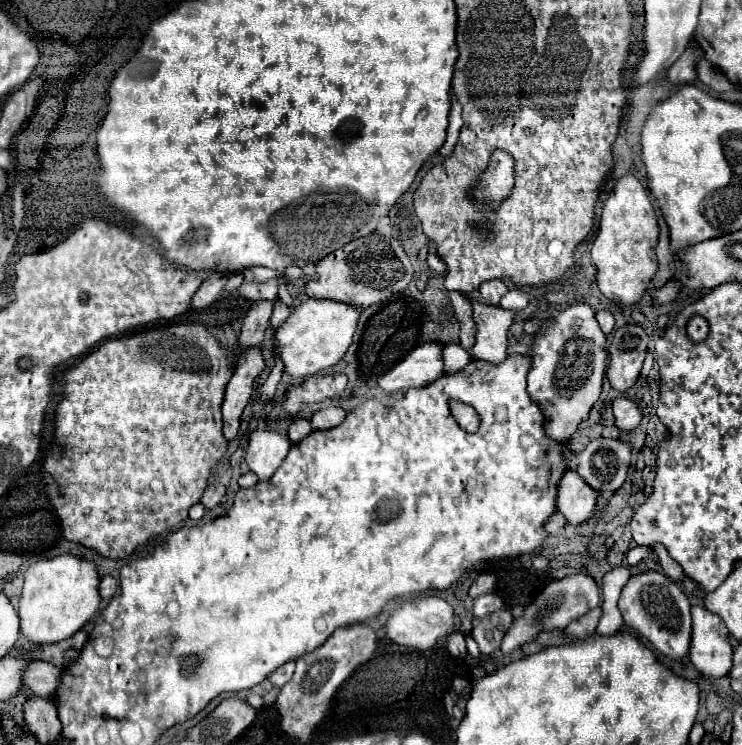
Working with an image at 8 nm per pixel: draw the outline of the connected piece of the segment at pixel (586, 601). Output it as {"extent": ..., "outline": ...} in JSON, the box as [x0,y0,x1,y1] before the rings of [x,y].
{"extent":[500,574,600,656],"outline":[[[572,574],[572,576],[566,576],[562,580],[550,582],[542,590],[542,594],[536,598],[536,602],[532,602],[526,608],[524,616],[514,618],[512,628],[506,632],[506,636],[504,636],[502,644],[500,644],[500,650],[502,650],[504,656],[508,656],[508,654],[512,654],[514,648],[530,642],[536,636],[536,632],[540,632],[540,630],[552,630],[552,628],[566,628],[572,620],[588,614],[598,604],[600,604],[600,588],[586,574]]]}

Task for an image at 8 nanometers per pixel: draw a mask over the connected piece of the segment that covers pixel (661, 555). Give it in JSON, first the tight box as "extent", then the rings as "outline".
{"extent":[650,543,685,582],"outline":[[[654,543],[650,546],[659,559],[663,572],[674,582],[681,582],[685,578],[682,567],[673,560],[662,544]]]}

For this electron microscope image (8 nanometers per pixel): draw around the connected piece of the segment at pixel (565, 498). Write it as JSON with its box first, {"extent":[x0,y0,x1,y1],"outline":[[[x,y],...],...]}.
{"extent":[558,470,598,526],"outline":[[[568,470],[558,488],[558,512],[562,512],[572,526],[580,526],[594,516],[596,498],[598,492],[590,484],[586,484],[586,480],[578,472]]]}

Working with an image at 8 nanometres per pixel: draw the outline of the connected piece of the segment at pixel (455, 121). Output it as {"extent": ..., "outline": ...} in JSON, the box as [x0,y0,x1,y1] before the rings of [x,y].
{"extent":[440,98,462,156],"outline":[[[454,98],[452,100],[452,110],[450,110],[450,126],[446,130],[446,142],[442,144],[440,148],[440,154],[442,156],[448,156],[458,140],[458,134],[460,134],[460,128],[462,128],[462,106],[460,102]]]}

